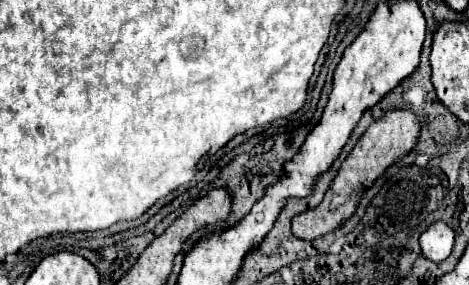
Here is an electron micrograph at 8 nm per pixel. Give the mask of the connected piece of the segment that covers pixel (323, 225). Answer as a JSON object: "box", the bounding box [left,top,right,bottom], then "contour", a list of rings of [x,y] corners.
{"box":[292,110,422,240],"contour":[[[390,110],[380,120],[376,120],[366,130],[366,134],[358,140],[352,154],[346,158],[336,180],[332,182],[330,190],[326,192],[322,204],[316,206],[314,210],[308,210],[308,212],[292,218],[292,234],[300,236],[302,240],[316,240],[316,238],[340,228],[356,212],[356,208],[360,204],[360,196],[362,196],[360,192],[370,188],[386,172],[388,166],[396,164],[410,150],[416,148],[416,144],[420,140],[420,130],[422,130],[420,120],[416,118],[416,114],[412,114],[408,110]]]}

